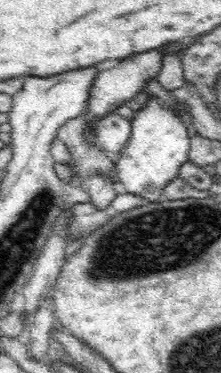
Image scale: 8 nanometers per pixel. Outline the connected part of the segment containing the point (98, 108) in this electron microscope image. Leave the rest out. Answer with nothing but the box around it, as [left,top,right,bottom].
[81,41,189,141]

